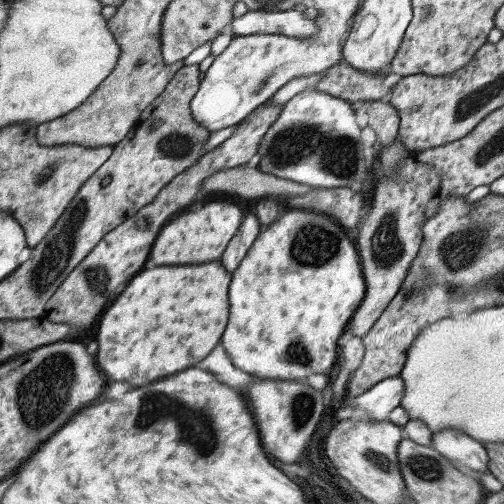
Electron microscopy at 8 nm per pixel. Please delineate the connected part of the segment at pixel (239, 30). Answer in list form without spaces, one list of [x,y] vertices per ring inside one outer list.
[[[299,8],[284,12],[248,11],[240,17],[233,17],[230,23],[235,35],[252,34],[284,35],[292,38],[312,38],[318,30],[314,19],[307,18]]]

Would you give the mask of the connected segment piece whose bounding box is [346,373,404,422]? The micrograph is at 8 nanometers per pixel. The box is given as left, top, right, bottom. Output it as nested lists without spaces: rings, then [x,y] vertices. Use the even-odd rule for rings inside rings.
[[[396,374],[384,378],[358,397],[348,399],[348,407],[355,411],[353,417],[364,418],[374,422],[388,421],[390,413],[400,406],[404,395],[404,380]]]

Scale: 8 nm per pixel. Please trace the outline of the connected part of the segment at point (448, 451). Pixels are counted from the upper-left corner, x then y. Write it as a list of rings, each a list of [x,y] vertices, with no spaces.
[[[448,428],[433,433],[432,447],[452,464],[462,464],[467,469],[478,472],[489,470],[489,454],[486,446],[462,430]]]

